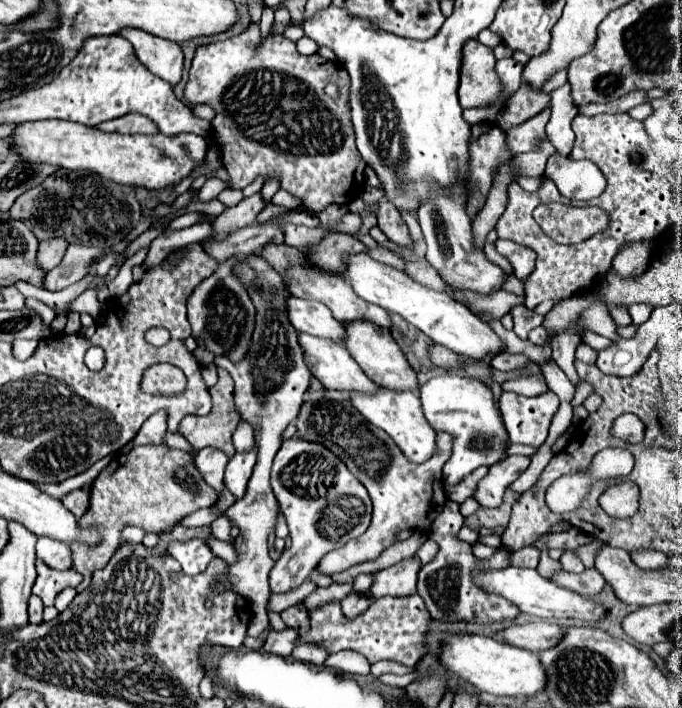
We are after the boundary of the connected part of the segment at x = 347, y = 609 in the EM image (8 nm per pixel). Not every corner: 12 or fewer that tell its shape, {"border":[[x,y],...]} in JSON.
{"border":[[350,593],[342,599],[342,613],[356,617],[372,605],[370,593]]}

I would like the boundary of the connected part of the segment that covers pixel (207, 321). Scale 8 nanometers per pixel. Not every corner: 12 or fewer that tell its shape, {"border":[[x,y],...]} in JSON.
{"border":[[238,255],[188,299],[198,345],[244,359],[256,309],[232,271]]}

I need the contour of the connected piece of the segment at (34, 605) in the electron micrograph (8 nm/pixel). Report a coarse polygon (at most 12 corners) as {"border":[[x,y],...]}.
{"border":[[32,595],[28,601],[30,623],[42,623],[40,597]]}

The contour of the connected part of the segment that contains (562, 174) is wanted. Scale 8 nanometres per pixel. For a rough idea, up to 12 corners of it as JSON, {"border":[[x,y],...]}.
{"border":[[554,153],[544,175],[562,195],[596,185],[606,179],[592,161],[574,161]]}

